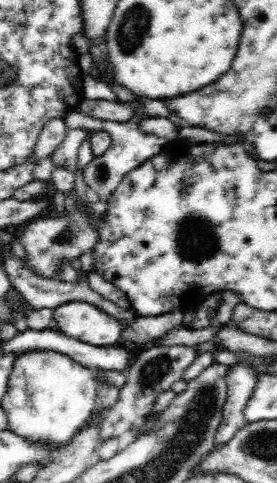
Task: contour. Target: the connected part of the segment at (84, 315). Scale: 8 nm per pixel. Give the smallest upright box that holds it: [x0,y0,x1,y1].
[53,301,122,346]

